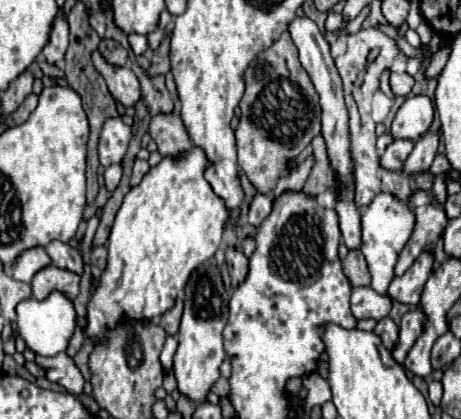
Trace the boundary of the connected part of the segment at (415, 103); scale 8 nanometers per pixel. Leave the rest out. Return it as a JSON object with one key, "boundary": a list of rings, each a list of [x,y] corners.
{"boundary":[[[410,96],[396,112],[390,134],[394,138],[418,140],[428,132],[434,118],[434,106],[428,96]]]}

